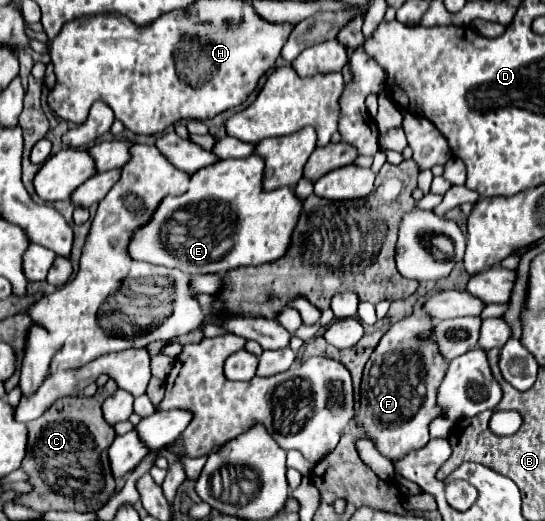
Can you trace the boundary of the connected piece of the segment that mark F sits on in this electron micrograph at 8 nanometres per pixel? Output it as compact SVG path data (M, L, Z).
M412 314L392 324L364 366L360 382L360 410L352 422L360 422L376 450L392 462L404 458L404 454L412 450L424 448L430 440L428 424L432 418L440 416L436 388L448 362L438 354L436 344L420 342L416 338L418 334L430 332L432 326L434 322L426 314Z

